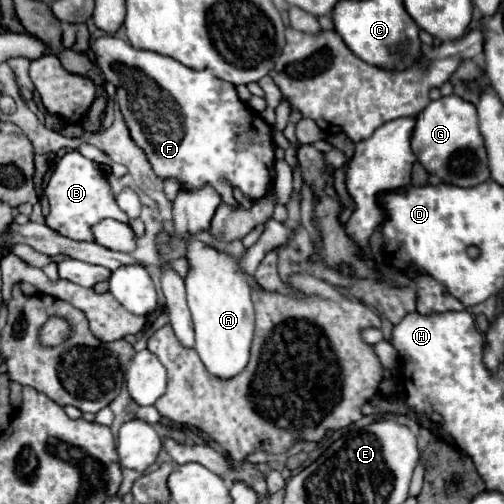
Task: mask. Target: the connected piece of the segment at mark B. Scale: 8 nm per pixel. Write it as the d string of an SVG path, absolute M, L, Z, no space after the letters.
M70 150L62 158L54 160L52 174L44 188L44 194L50 202L50 214L46 216L46 226L66 238L94 242L92 226L96 226L96 222L102 222L104 218L114 218L129 224L130 219L116 204L110 182L102 172L102 168L96 162L84 158L76 150Z

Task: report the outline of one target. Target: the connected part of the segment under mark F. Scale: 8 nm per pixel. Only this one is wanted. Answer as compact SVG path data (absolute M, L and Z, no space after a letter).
M116 36L90 38L90 50L94 52L94 60L96 60L98 68L102 70L106 82L112 82L116 88L126 88L126 90L118 90L118 92L116 92L116 102L118 102L118 106L120 106L120 110L122 110L122 114L124 114L124 120L126 120L126 124L128 124L128 128L130 128L130 136L132 136L134 142L146 152L146 156L148 156L148 160L150 160L150 164L152 164L152 170L154 170L158 176L162 176L162 178L178 178L180 184L182 184L182 188L200 188L200 186L204 186L204 184L212 184L212 186L220 192L222 200L224 200L226 204L232 204L232 206L236 204L236 200L234 200L234 196L232 196L232 188L240 188L240 192L242 192L246 198L250 198L250 200L262 198L262 196L266 194L266 190L270 188L270 184L272 184L272 180L274 180L272 130L270 130L270 126L260 118L258 112L250 110L244 102L240 102L240 98L236 96L234 84L216 78L210 70L192 70L192 68L180 64L178 60L174 60L174 58L170 58L170 56L162 56L162 54L156 54L156 52L148 52L148 50L138 50L138 48L134 48L130 42L124 42L124 40L116 38Z

